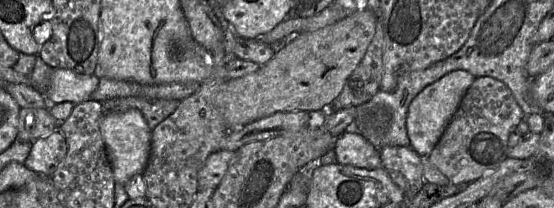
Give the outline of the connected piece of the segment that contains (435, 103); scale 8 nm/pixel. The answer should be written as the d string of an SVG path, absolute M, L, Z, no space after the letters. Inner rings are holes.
M452 71L425 87L412 100L408 108L406 128L410 147L420 157L427 157L431 153L474 79L475 77L468 71Z

